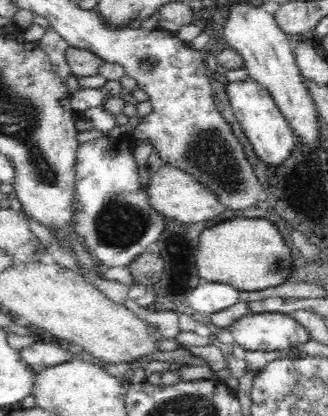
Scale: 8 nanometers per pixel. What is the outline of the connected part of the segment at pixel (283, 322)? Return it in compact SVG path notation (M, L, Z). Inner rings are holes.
M248 312L227 328L233 334L235 347L242 351L281 351L312 339L309 331L288 314Z

